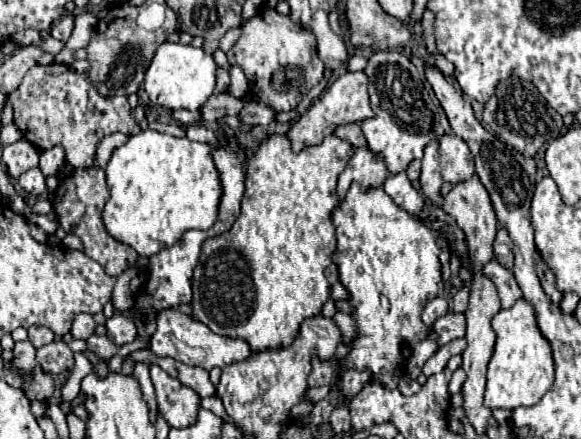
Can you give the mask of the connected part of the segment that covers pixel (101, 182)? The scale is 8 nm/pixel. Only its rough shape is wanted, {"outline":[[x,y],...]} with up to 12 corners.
{"outline":[[112,133],[90,169],[74,169],[54,191],[60,227],[118,277],[138,253],[102,223],[110,197],[104,169],[128,141]]}

